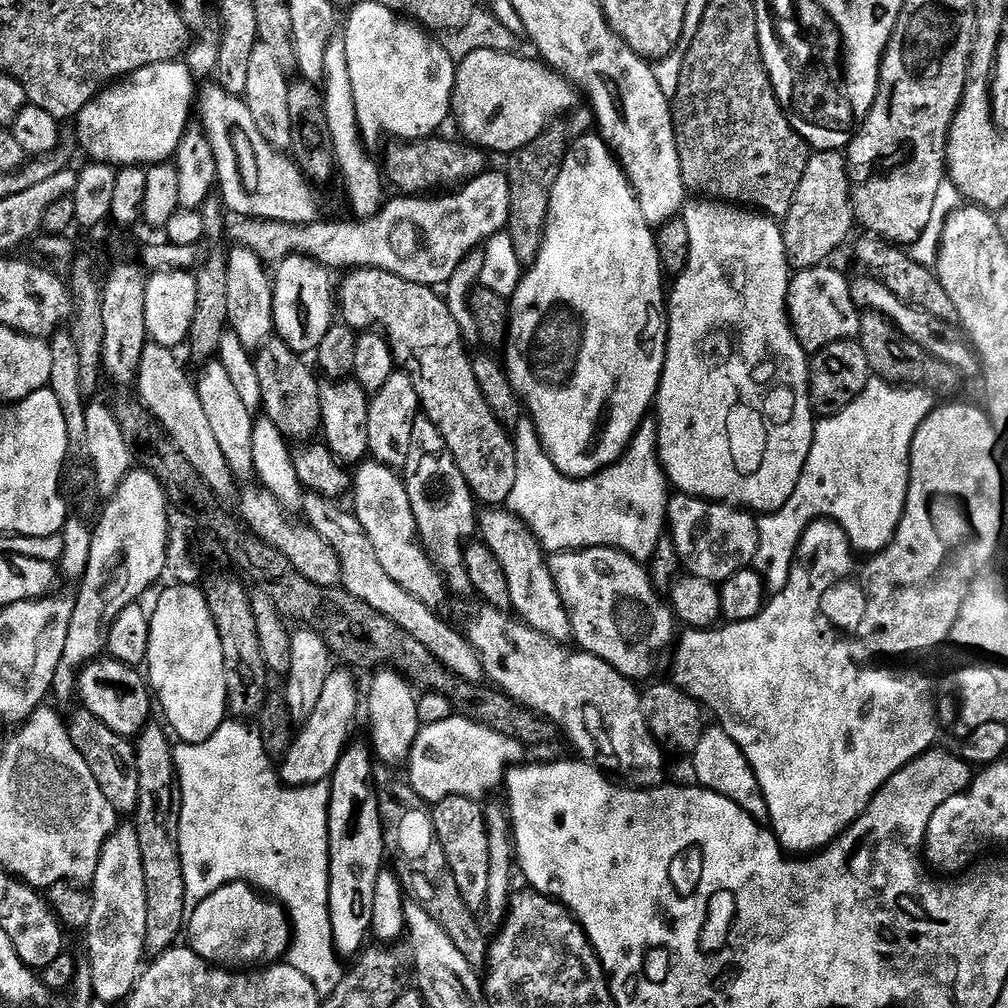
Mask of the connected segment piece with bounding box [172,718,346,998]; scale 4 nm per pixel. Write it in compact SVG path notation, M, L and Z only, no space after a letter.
M235 718L225 719L218 730L206 742L201 744L177 743L172 750L172 757L176 763L176 779L180 785L180 861L182 862L182 874L186 878L186 898L189 905L200 904L204 899L210 898L220 887L230 883L244 881L265 897L271 898L281 908L287 912L288 922L291 924L291 944L288 947L286 960L287 963L298 970L298 974L306 974L314 986L316 993L320 997L328 996L338 986L338 982L346 975L346 968L341 957L336 954L336 947L332 941L332 931L330 930L330 906L328 905L328 883L330 874L328 873L328 803L330 802L331 783L323 780L317 784L308 784L305 788L290 788L285 786L274 767L273 757L266 754L262 746L262 738L259 731L252 732L247 723Z

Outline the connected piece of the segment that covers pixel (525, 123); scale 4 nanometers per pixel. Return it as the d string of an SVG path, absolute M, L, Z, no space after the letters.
M474 50L456 66L456 81L452 91L451 119L456 120L463 139L485 153L504 152L511 154L522 146L534 142L538 134L542 134L549 124L559 121L576 104L577 89L573 84L552 71L539 59L527 60L521 54L500 53L498 50Z

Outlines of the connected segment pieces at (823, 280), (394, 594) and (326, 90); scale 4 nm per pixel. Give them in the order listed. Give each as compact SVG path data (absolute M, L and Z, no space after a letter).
M832 266L797 271L788 286L788 323L804 351L809 354L860 334L862 312L852 301L852 288L838 269L828 267Z
M313 492L307 493L302 500L302 513L304 512L305 518L308 519L305 521L332 547L334 554L338 556L340 584L343 588L350 594L354 594L354 598L366 602L366 606L378 610L378 614L390 618L398 627L406 630L410 638L418 638L418 642L422 642L422 646L426 646L426 650L430 650L430 654L437 656L451 672L455 672L463 680L469 680L471 684L481 683L485 679L484 667L481 666L478 654L472 649L471 644L461 633L459 636L454 629L444 626L435 617L437 615L433 609L418 602L410 594L406 594L386 574L386 570L382 570L358 518L351 511L343 512L340 506L337 501L326 500Z
M333 38L328 42L325 50L325 68L322 79L324 79L322 95L324 109L326 110L326 122L330 126L330 138L332 139L332 155L336 158L339 179L340 176L344 179L344 192L348 195L348 204L352 207L352 212L355 215L353 217L374 216L385 203L386 180L378 167L377 161L375 164L368 157L369 149L361 137L360 128L356 122L353 90L350 86L350 72L346 66L346 50L344 49L343 39Z

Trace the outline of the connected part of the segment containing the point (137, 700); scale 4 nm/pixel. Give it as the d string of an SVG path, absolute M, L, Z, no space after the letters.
M111 658L94 660L80 672L78 700L84 703L81 704L83 711L94 714L94 718L110 726L114 734L129 738L139 736L150 722L148 715L152 708L154 712L154 696L147 679L137 669Z

